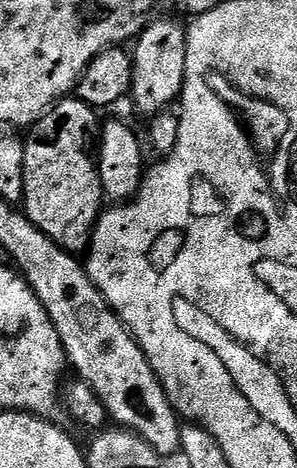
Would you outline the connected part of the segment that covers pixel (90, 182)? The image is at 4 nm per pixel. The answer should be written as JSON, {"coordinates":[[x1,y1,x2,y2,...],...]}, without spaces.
{"coordinates":[[64,99,52,105,28,133,31,134,26,134,23,146,22,208,30,221,42,233,49,235,49,239,56,241,68,253,82,254,90,246,91,232,95,230,99,215,105,208,97,160,97,138,101,133,100,114,83,101]]}

